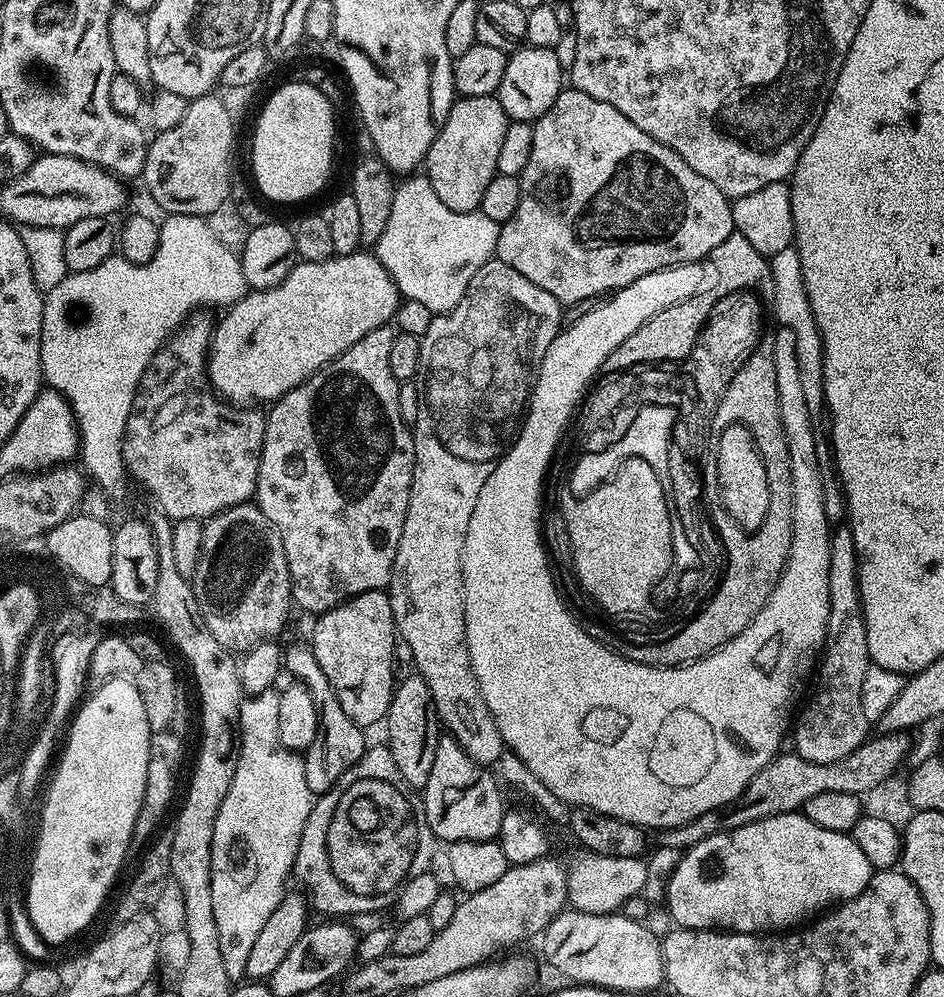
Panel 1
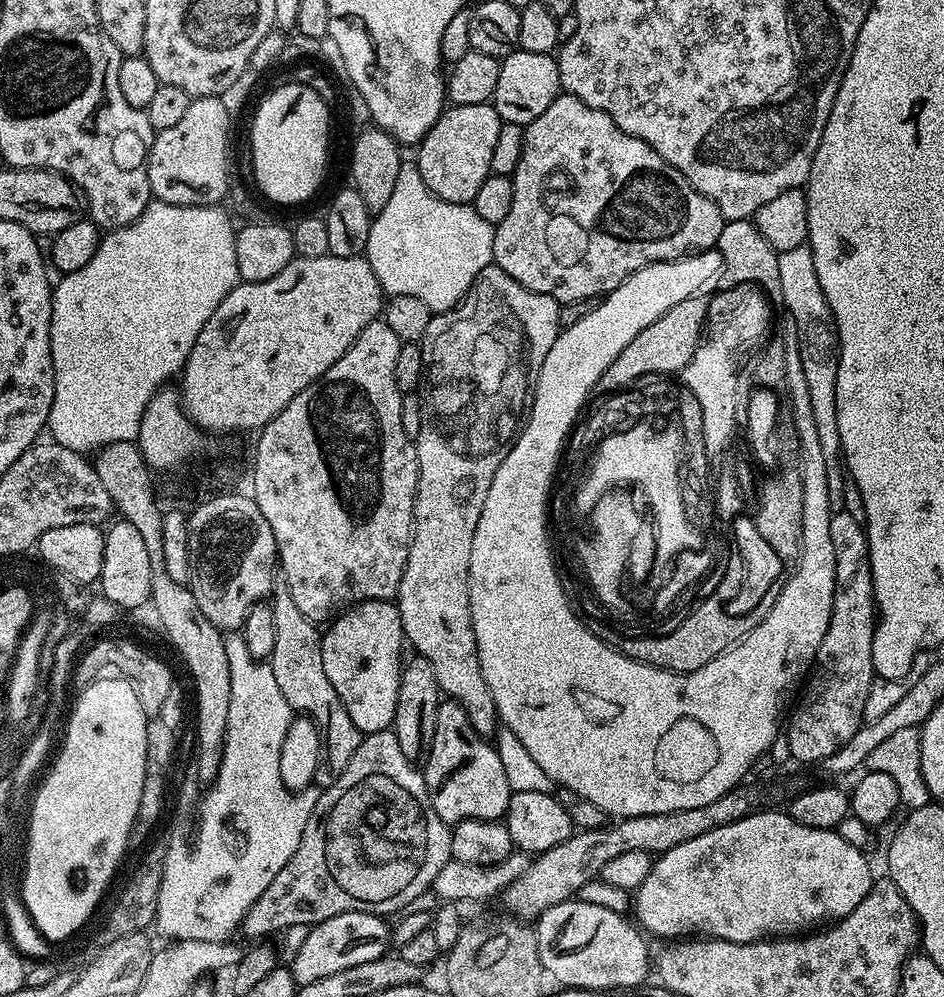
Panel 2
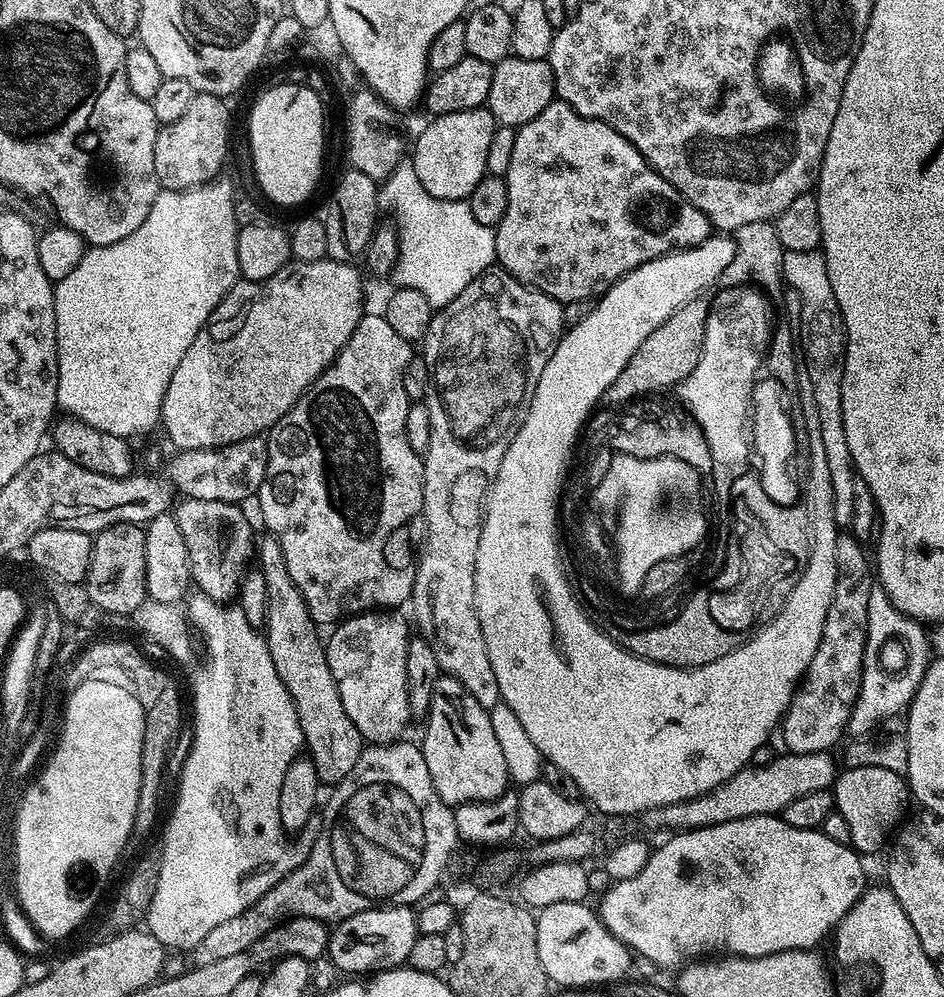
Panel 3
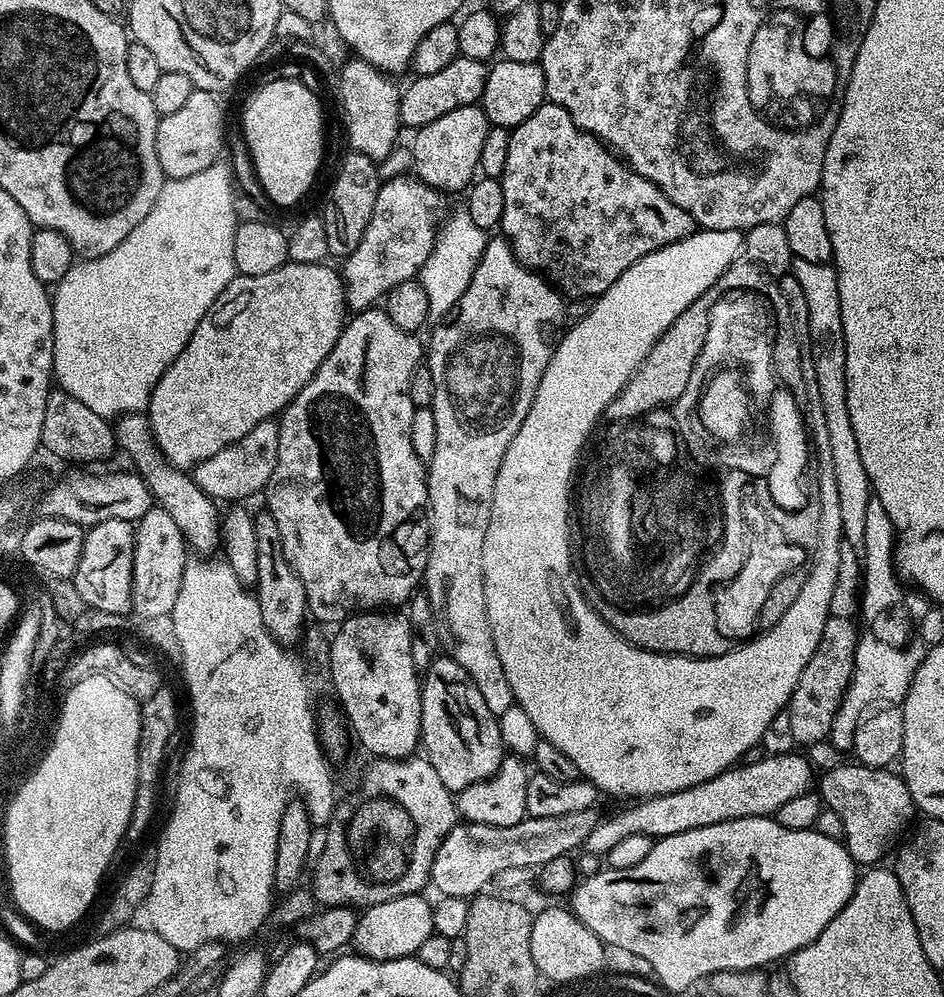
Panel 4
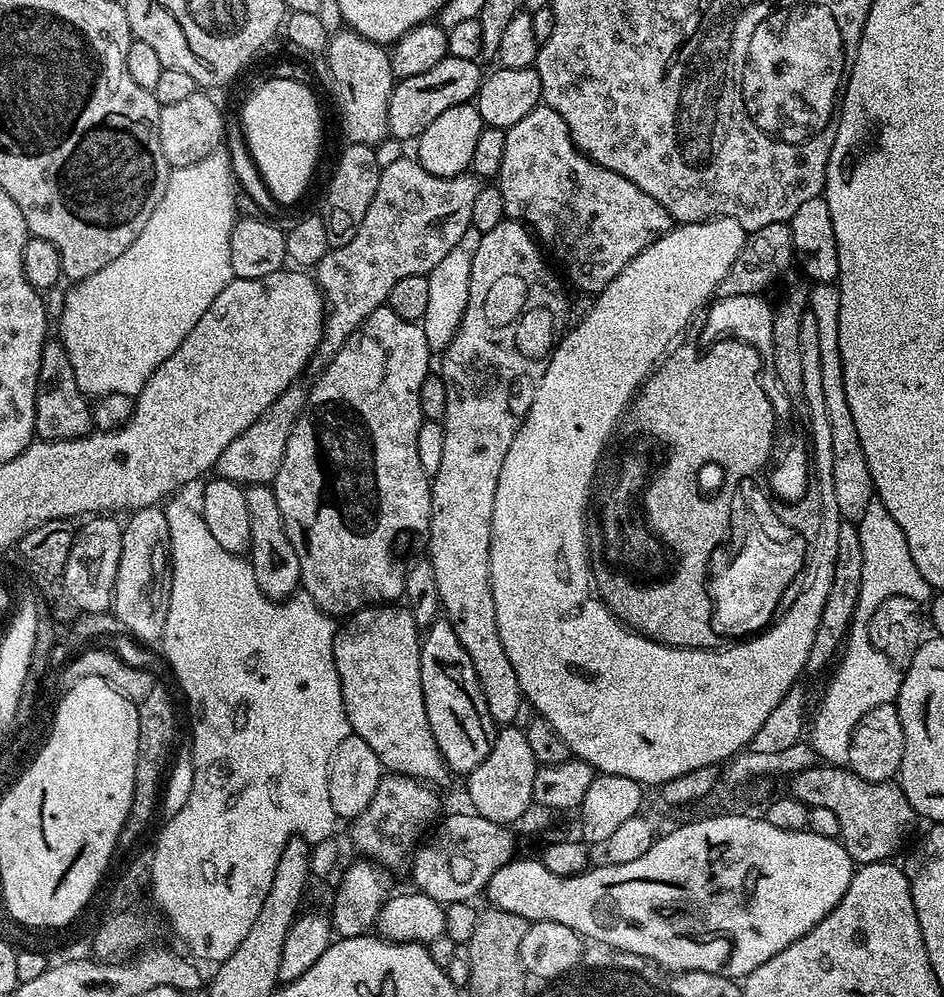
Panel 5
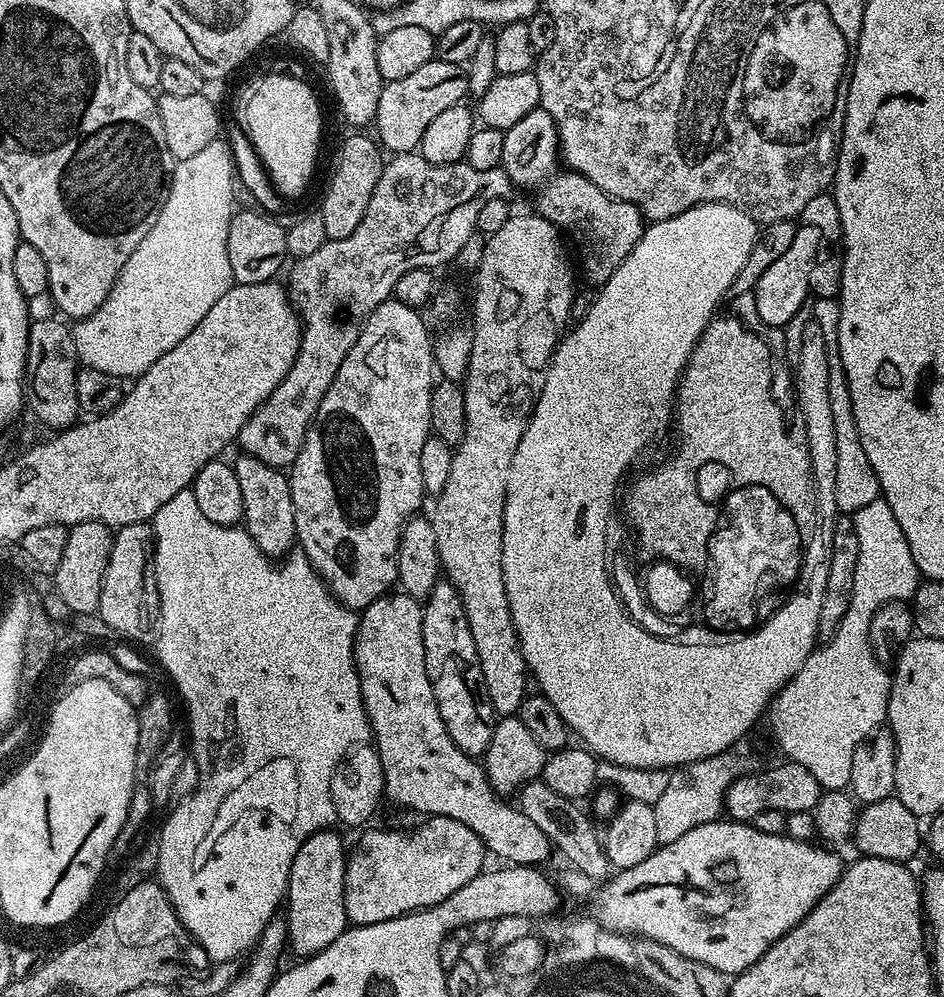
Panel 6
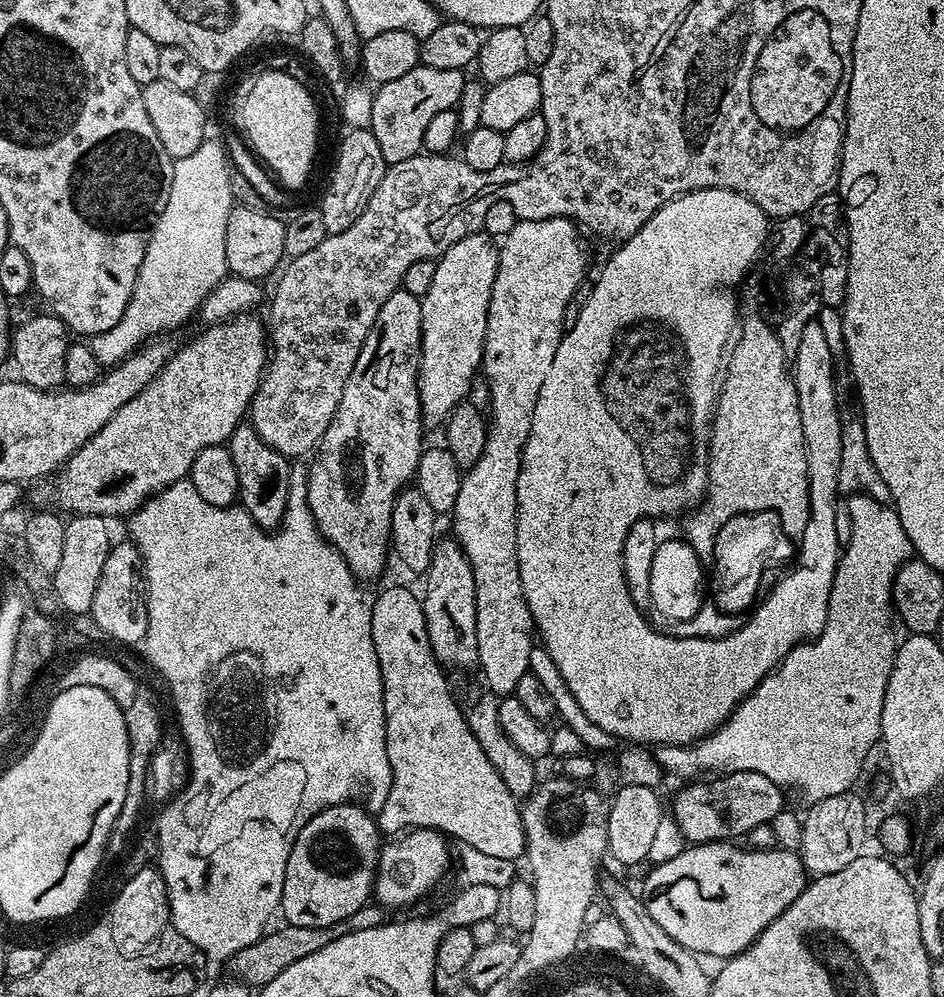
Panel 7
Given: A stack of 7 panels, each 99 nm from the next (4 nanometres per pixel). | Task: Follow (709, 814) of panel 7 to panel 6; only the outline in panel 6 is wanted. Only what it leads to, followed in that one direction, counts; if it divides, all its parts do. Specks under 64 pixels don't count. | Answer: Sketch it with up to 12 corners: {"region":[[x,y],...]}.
{"region":[[789,760],[735,780],[725,811],[750,822],[765,810],[812,812],[820,783]]}

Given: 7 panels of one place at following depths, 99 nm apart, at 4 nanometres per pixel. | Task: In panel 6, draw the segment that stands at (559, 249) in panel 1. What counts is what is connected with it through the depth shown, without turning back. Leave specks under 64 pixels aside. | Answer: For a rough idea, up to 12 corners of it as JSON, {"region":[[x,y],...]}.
{"region":[[554,118],[504,133],[502,167],[536,188],[535,215],[576,243],[602,286],[646,221],[577,172],[560,172]]}

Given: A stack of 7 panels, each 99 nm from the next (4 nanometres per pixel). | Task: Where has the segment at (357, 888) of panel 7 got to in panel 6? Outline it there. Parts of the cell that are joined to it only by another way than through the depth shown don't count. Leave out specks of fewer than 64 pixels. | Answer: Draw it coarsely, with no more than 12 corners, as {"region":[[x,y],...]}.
{"region":[[336,830],[294,854],[288,948],[317,956],[349,927]]}

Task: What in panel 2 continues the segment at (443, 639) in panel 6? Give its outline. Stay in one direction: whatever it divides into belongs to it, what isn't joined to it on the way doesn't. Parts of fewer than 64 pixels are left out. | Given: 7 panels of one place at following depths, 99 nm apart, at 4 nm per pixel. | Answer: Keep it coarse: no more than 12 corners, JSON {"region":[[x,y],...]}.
{"region":[[440,701],[422,771],[446,825],[500,820],[513,792],[495,747]]}

